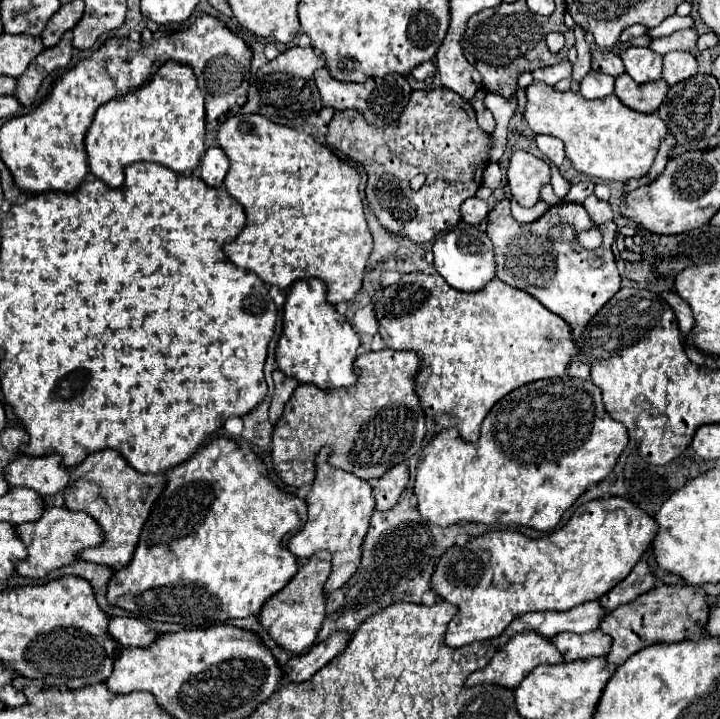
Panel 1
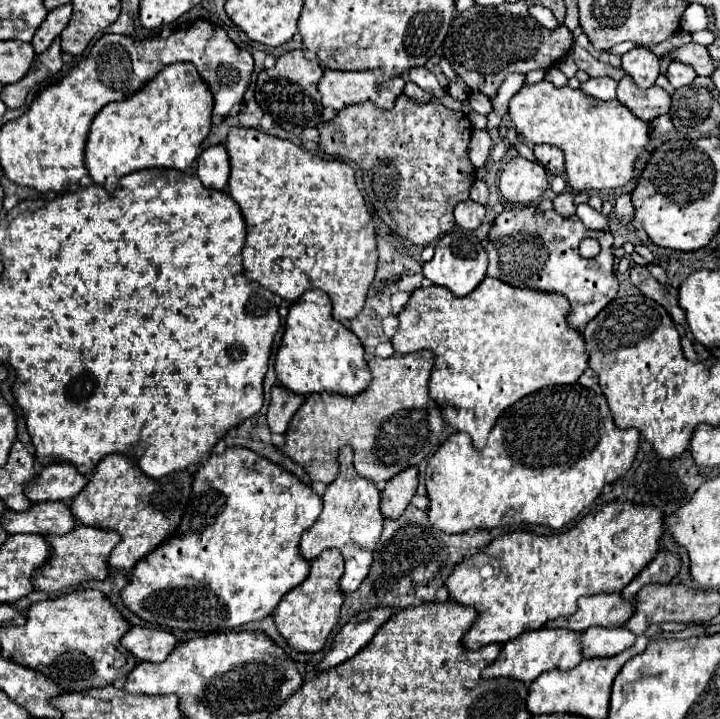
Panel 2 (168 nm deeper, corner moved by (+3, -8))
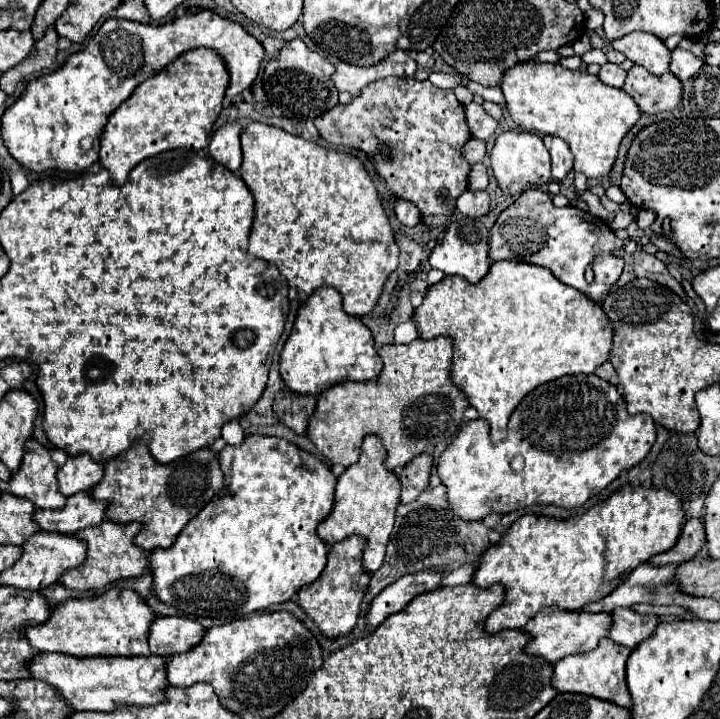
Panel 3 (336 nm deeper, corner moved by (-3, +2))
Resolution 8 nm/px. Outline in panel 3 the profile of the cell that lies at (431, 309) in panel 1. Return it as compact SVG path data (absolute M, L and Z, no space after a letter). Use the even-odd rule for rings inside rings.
M517 261L493 263L481 283L469 283L455 275L445 277L429 287L423 303L415 309L413 319L417 321L421 339L433 339L437 335L453 337L451 379L463 389L471 407L479 411L479 417L489 421L493 443L505 439L511 411L529 391L547 381L555 381L561 375L595 373L595 369L609 359L615 333L601 303L595 303L585 297L585 293L565 283L561 285L549 269Z

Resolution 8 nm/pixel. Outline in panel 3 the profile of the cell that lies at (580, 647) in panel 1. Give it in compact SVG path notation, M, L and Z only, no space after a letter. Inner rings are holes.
M619 607L613 611L613 627L609 631L609 639L635 649L643 639L647 639L655 631L657 625L657 615L641 615L633 609Z

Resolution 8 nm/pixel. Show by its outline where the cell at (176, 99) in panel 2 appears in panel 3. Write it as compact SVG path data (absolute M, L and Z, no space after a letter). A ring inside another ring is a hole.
M199 47L183 53L161 69L161 73L145 79L133 95L109 115L107 127L101 135L99 163L113 179L123 183L129 171L147 157L169 149L205 149L223 109L227 83L229 71L225 71L225 61L221 61L217 51Z

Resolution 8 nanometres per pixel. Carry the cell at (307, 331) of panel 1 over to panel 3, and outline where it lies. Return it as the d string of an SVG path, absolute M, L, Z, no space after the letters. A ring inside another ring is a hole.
M333 287L315 289L301 305L297 321L279 359L285 387L297 395L321 395L325 389L345 381L369 381L381 373L381 357L375 351L371 331L341 307L341 293Z

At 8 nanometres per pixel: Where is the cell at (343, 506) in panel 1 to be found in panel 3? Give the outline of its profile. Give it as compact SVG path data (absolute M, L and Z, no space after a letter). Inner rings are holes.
M367 435L361 445L361 457L355 465L347 467L345 473L337 481L335 491L335 507L331 515L319 525L317 533L325 543L341 541L349 535L361 535L367 539L367 547L363 553L363 565L369 573L377 571L385 557L387 539L391 535L395 523L395 509L399 505L401 481L395 473L385 469L385 447L377 435Z

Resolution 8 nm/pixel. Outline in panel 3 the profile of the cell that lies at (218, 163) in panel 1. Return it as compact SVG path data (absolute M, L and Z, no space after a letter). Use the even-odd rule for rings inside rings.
M225 123L219 127L209 143L209 155L227 167L229 171L237 171L241 167L241 145L239 145L239 135L243 127L239 123Z

